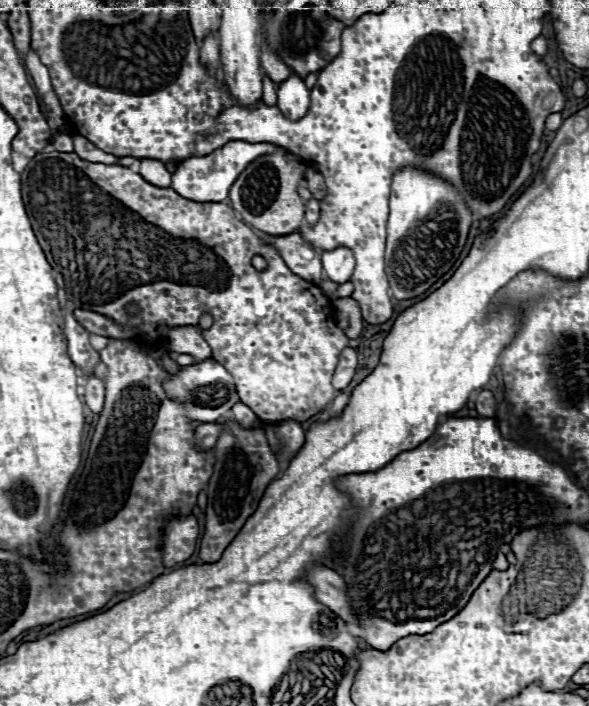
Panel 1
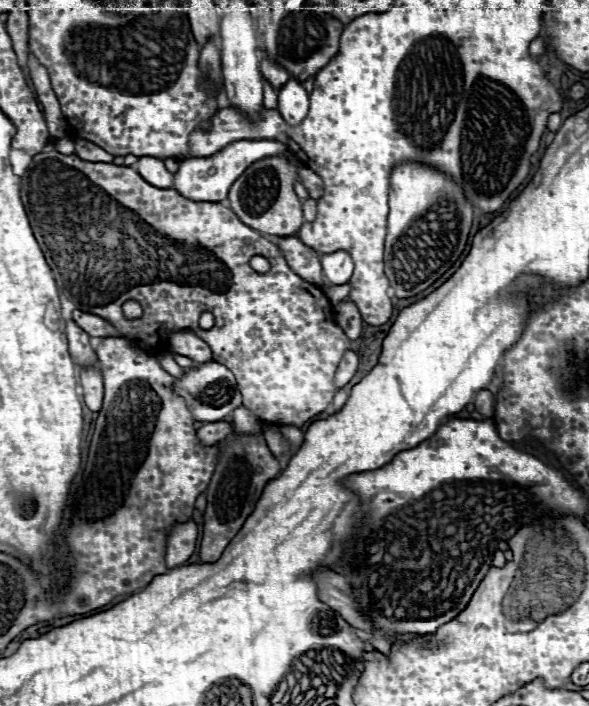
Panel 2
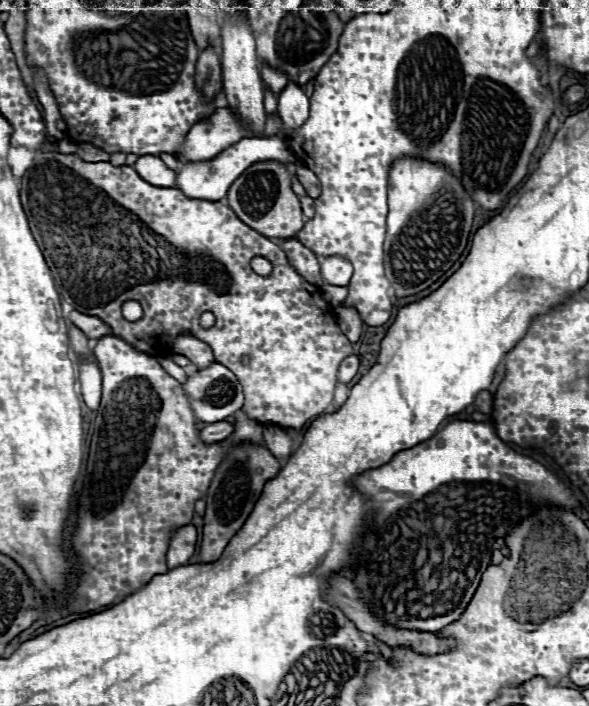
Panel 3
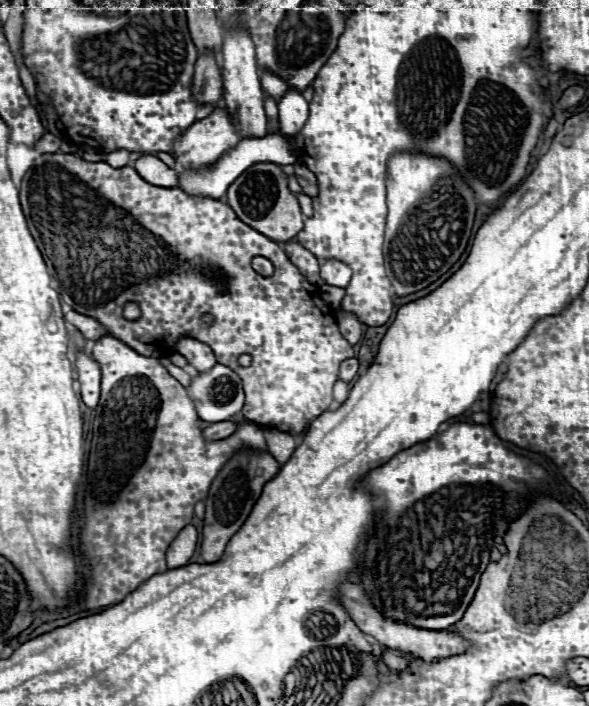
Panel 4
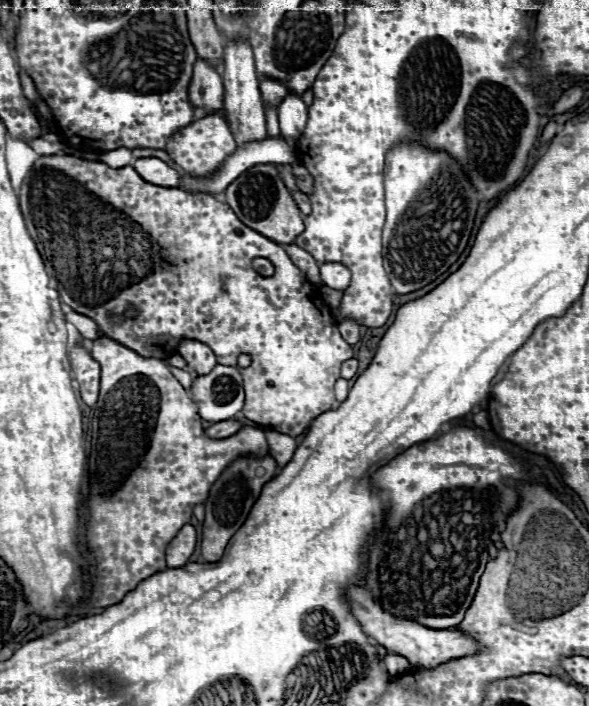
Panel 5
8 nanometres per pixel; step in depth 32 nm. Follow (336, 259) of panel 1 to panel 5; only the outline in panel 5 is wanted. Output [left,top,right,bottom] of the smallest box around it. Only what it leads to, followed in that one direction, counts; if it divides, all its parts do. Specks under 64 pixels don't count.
[320,262,350,290]

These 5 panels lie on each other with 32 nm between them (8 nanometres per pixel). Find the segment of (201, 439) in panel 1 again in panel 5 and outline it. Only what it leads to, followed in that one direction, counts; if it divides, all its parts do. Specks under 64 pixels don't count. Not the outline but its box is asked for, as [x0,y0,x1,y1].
[206,420,240,438]

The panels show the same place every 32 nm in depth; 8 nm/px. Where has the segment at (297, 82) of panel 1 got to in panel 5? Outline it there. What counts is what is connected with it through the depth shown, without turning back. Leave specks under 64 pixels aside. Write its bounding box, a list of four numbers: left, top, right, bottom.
[278,92,308,146]

